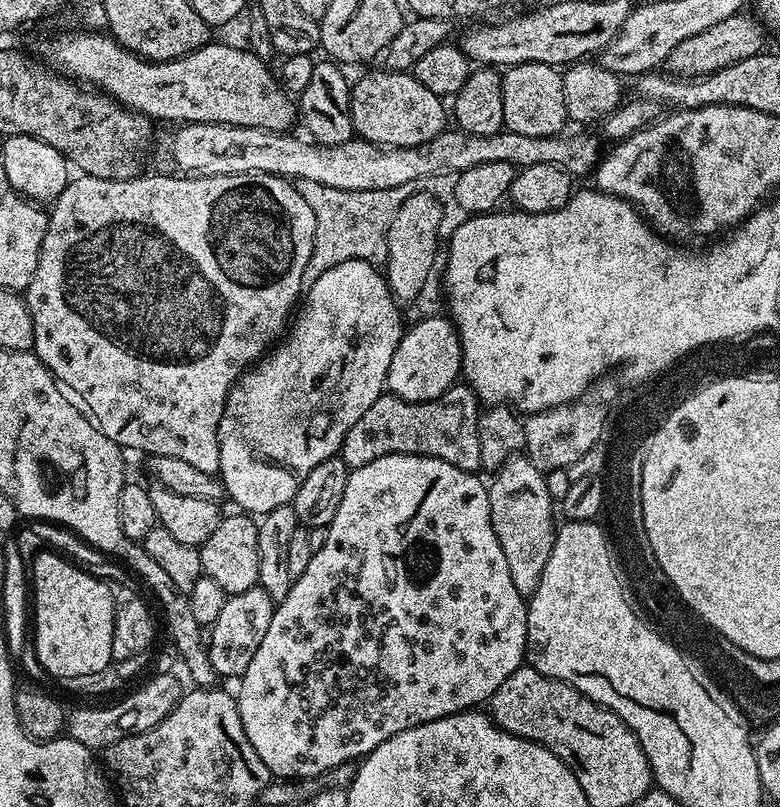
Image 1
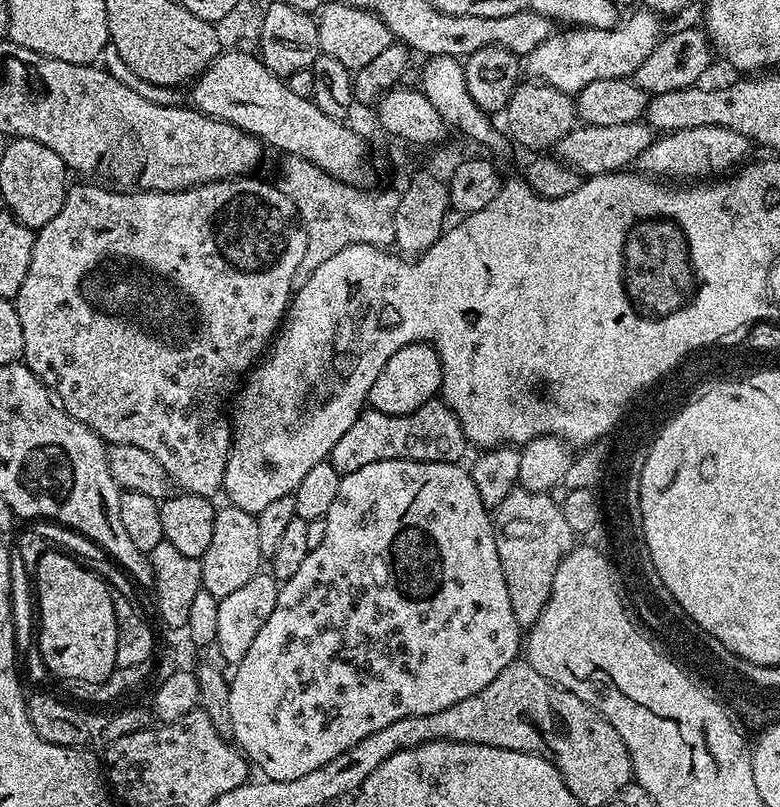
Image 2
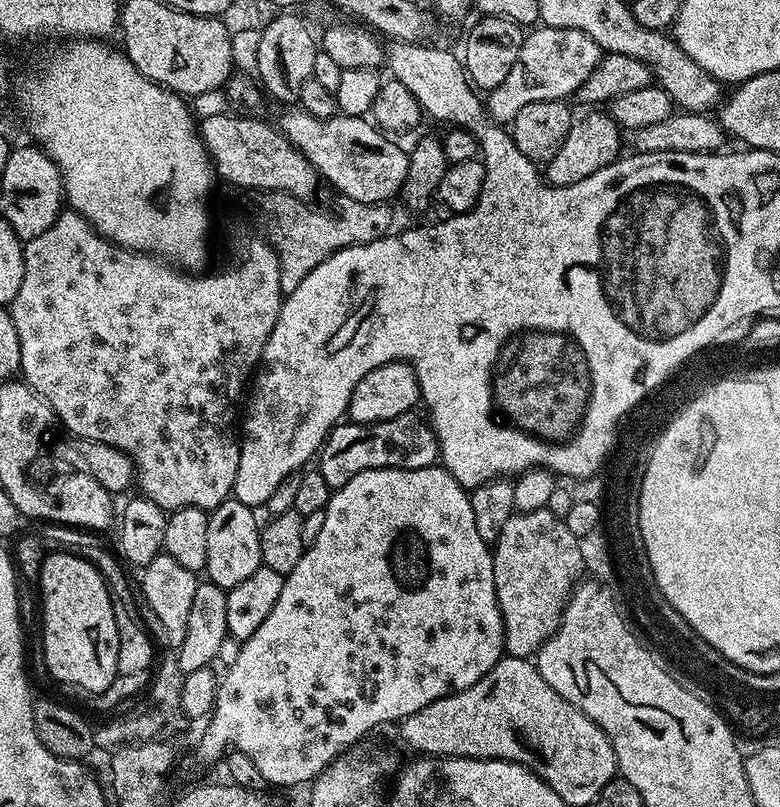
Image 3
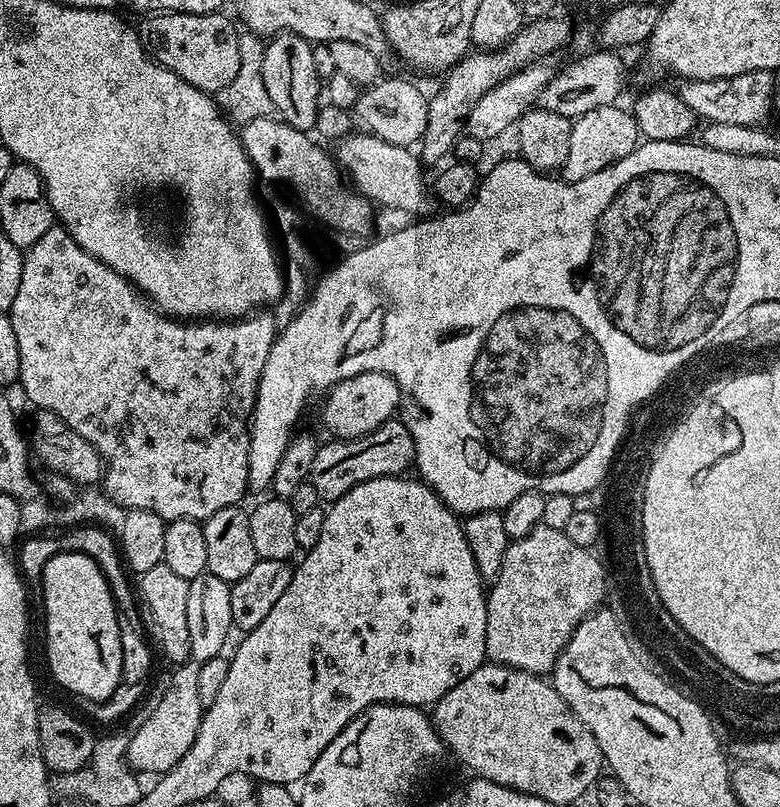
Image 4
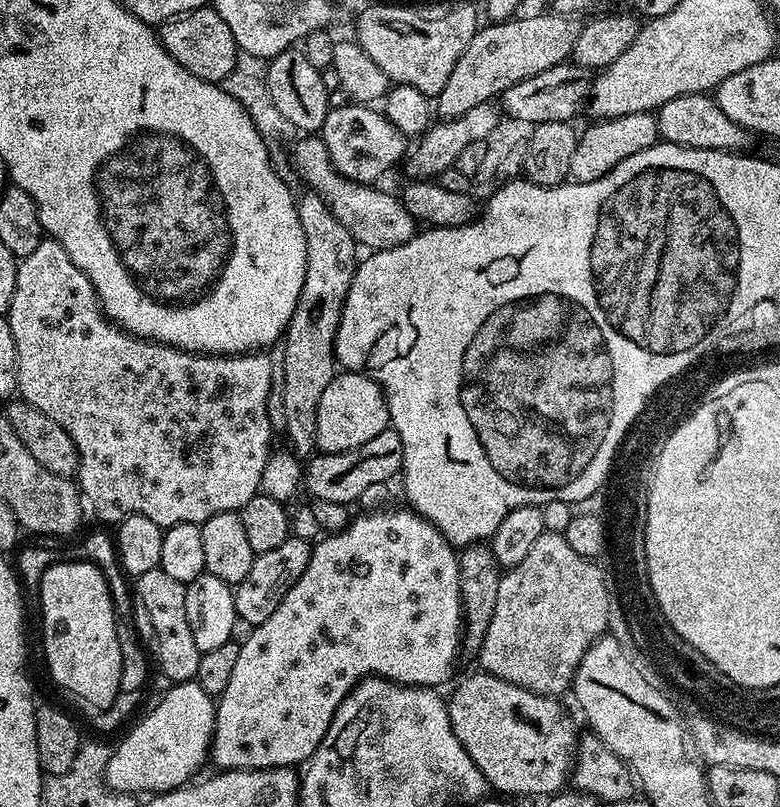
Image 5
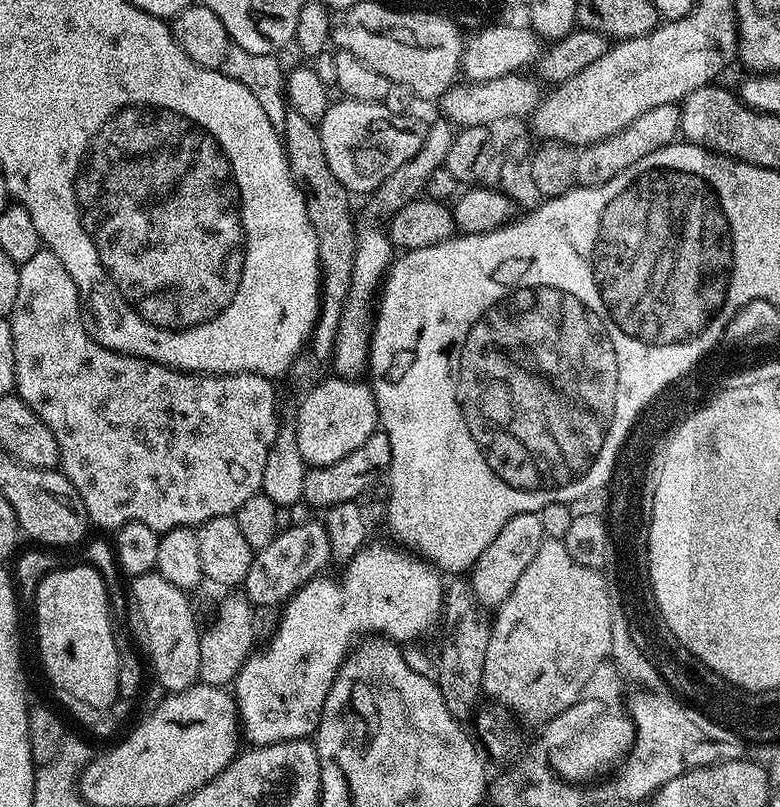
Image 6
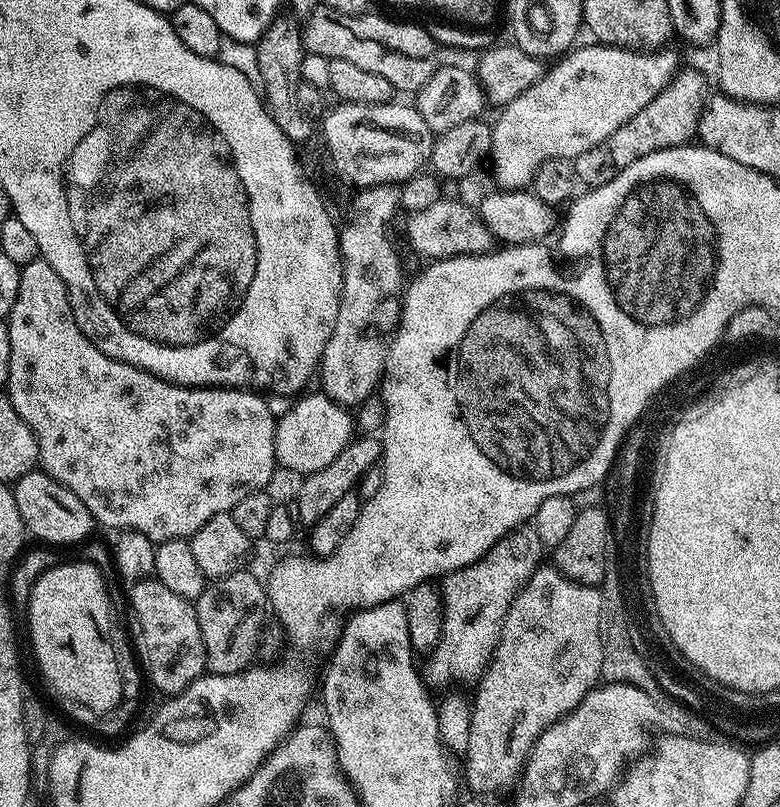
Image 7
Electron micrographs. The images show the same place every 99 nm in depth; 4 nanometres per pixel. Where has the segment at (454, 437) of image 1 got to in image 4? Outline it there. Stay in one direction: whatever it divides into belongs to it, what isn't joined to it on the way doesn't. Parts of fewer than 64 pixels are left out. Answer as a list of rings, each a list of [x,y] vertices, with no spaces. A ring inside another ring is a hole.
[[[387,420],[378,430],[353,440],[329,439],[329,444],[321,443],[314,454],[314,466],[310,481],[324,502],[337,500],[354,486],[367,480],[383,476],[399,476],[413,467],[416,459],[416,443],[403,420]]]

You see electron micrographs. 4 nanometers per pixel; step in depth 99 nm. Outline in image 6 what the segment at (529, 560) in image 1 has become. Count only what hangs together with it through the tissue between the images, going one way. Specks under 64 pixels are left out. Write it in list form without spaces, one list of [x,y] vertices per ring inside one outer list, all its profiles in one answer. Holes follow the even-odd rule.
[[[545,539],[544,544],[538,546],[538,554],[534,554],[530,566],[522,570],[522,578],[514,582],[514,590],[510,590],[491,617],[490,646],[486,646],[486,666],[482,666],[480,683],[483,695],[497,700],[492,702],[501,709],[509,708],[537,726],[577,704],[585,695],[584,687],[591,682],[592,675],[594,678],[600,671],[604,648],[611,648],[610,628],[607,626],[610,609],[605,573],[599,568],[574,562],[574,558],[566,554],[563,539]]]

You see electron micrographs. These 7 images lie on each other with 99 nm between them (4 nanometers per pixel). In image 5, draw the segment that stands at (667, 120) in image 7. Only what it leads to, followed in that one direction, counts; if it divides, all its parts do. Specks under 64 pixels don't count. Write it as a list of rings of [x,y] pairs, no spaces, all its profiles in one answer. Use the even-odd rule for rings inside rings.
[[[652,112],[622,114],[613,120],[597,119],[592,123],[596,124],[577,135],[574,155],[570,161],[568,174],[577,184],[598,182],[598,178],[610,174],[610,170],[614,170],[618,162],[626,162],[626,158],[654,146],[660,140],[658,122]]]

